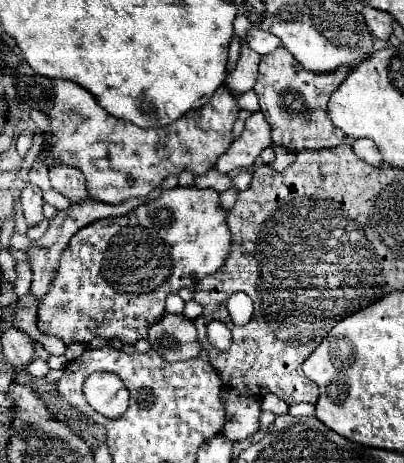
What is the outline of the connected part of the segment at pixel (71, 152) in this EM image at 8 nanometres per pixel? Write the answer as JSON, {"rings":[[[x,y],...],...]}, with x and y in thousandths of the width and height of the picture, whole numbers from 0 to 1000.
{"rings":[[[144,171],[144,175],[134,175],[134,197],[139,197],[139,214],[134,214],[134,231],[124,240],[124,283],[109,292],[109,313],[119,313],[124,322],[114,322],[109,335],[139,335],[139,352],[163,352],[163,356],[193,361],[213,382],[218,421],[228,430],[257,434],[257,438],[297,438],[312,425],[361,430],[366,417],[381,413],[416,378],[441,378],[455,365],[475,369],[480,378],[515,374],[535,356],[540,339],[579,305],[574,274],[579,274],[579,261],[589,257],[589,240],[594,240],[594,227],[569,205],[569,197],[559,188],[545,188],[530,201],[530,210],[520,210],[520,218],[495,240],[470,240],[470,244],[450,248],[441,261],[431,261],[411,274],[396,274],[396,279],[347,279],[317,261],[272,253],[233,218],[233,210],[223,201],[213,201],[213,192],[203,192],[198,184]]]}

